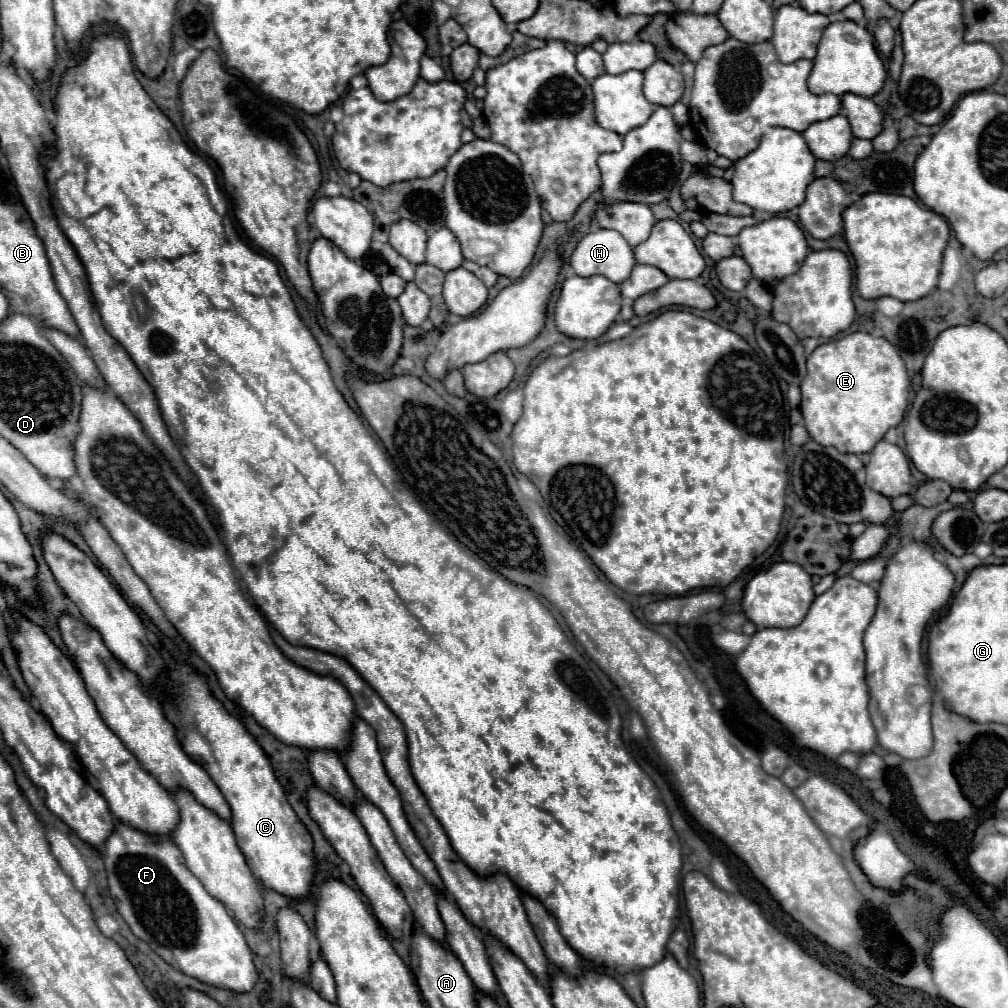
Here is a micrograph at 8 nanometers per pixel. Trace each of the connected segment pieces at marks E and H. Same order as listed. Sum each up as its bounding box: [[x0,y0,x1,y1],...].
[[800,331,910,453],[570,229,636,283]]

